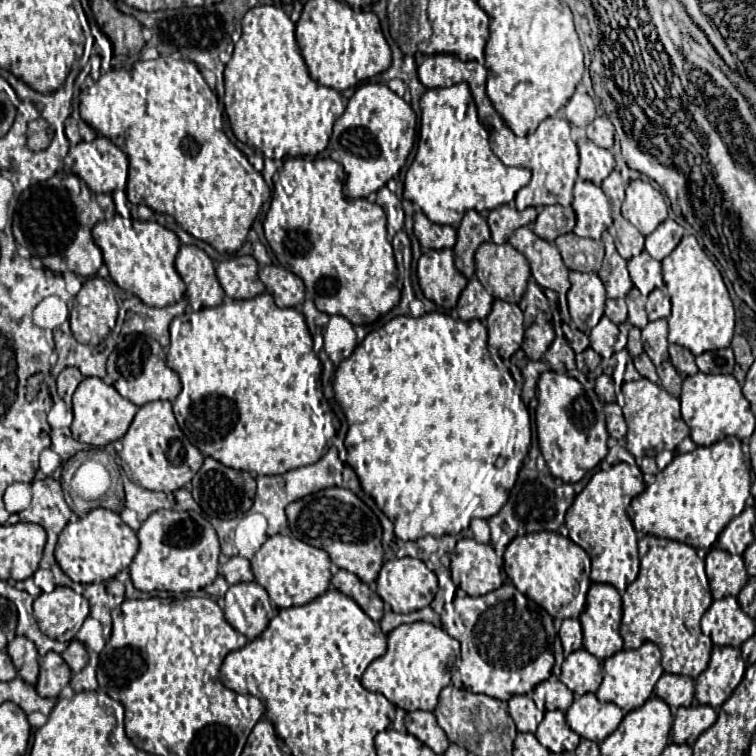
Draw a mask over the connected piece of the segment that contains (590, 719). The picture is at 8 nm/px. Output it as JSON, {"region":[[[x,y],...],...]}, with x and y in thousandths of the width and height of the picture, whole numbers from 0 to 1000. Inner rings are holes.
{"region":[[[775,917],[759,925],[749,940],[749,956],[767,975],[780,980],[799,980],[823,954],[825,940],[812,930],[796,930],[786,917]]]}

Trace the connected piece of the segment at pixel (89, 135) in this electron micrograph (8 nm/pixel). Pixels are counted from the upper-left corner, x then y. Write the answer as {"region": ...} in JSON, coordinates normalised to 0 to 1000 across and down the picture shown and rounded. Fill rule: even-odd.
{"region":[[[99,143],[86,160],[86,177],[93,192],[101,192],[104,187],[118,188],[127,183],[127,173],[107,157],[103,143]]]}

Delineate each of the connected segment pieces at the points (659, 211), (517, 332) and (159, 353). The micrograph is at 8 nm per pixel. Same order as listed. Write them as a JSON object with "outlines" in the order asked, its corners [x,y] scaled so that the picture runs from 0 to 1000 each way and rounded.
{"outlines":[[[[839,237],[828,250],[823,284],[849,311],[860,311],[884,287],[884,274],[870,250],[865,250],[857,239]]],[[[656,396],[648,417],[643,419],[646,433],[646,456],[659,462],[664,475],[677,472],[693,448],[690,411],[685,403],[675,403],[664,396]]],[[[167,443],[143,472],[143,499],[140,504],[153,512],[153,517],[175,530],[177,536],[190,536],[198,530],[220,528],[230,530],[238,520],[238,499],[220,483],[220,467],[196,443]]]]}

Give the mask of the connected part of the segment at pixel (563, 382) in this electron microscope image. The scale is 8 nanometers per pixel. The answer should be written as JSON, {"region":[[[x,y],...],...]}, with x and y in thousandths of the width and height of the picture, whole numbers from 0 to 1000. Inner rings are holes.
{"region":[[[722,491],[712,501],[709,573],[728,626],[749,639],[767,636],[804,599],[804,570],[794,528],[786,517],[775,517],[759,499],[746,493]]]}

